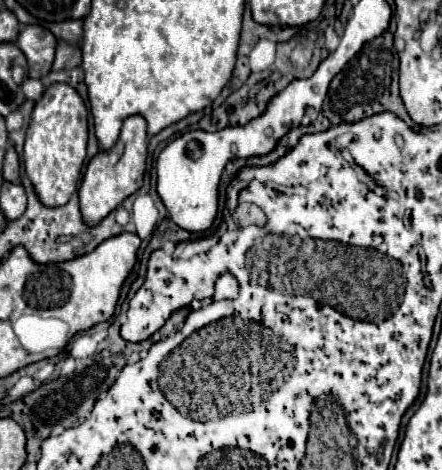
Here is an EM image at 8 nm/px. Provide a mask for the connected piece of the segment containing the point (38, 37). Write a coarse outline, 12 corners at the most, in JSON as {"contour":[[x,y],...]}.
{"contour":[[27,25],[17,47],[29,77],[49,73],[57,39],[41,25]]}

